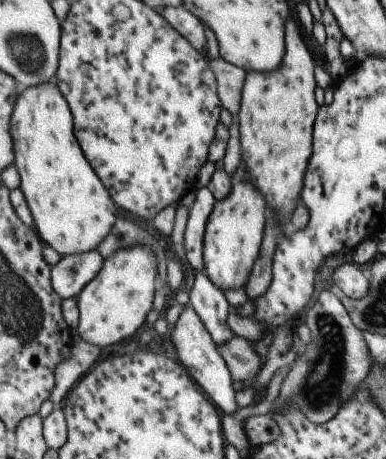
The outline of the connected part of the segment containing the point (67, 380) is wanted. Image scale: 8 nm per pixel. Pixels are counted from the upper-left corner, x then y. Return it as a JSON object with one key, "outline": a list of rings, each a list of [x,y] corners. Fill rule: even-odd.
{"outline":[[[75,341],[69,350],[69,357],[65,361],[61,361],[55,367],[55,385],[49,393],[49,401],[55,405],[60,406],[66,393],[73,387],[79,379],[81,373],[85,373],[89,366],[101,359],[102,349],[91,345],[91,343]]]}

